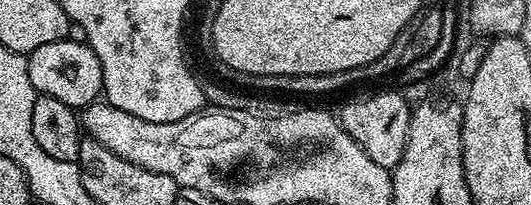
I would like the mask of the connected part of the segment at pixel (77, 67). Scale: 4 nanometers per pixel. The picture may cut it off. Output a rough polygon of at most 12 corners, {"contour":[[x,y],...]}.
{"contour":[[86,42],[27,55],[36,93],[82,109],[100,98],[101,61]]}

